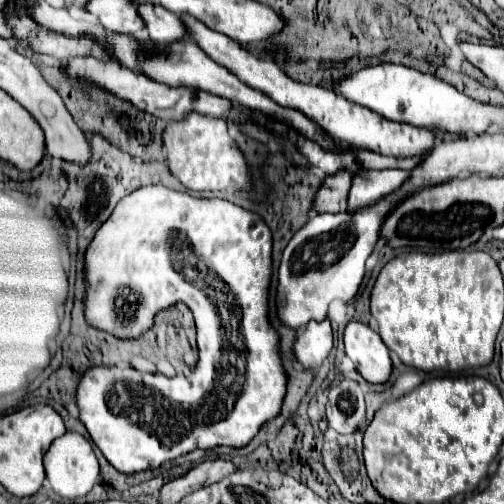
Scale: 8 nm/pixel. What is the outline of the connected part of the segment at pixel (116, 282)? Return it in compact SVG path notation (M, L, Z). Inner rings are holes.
M148 185L142 189L136 189L134 193L126 195L116 209L112 211L112 215L108 217L106 223L102 223L102 227L98 229L96 237L90 241L90 245L86 247L86 255L84 255L84 285L86 285L86 293L84 293L84 317L86 323L94 329L102 329L108 335L122 339L122 341L130 341L130 339L138 339L140 335L144 335L148 329L154 327L154 317L158 315L158 311L166 309L168 305L172 305L172 299L178 299L182 303L186 303L190 307L190 311L194 313L194 321L198 327L198 335L206 335L206 337L198 337L198 349L200 349L200 361L194 367L192 375L176 375L176 377L164 377L164 375L140 375L136 371L102 371L102 369L92 369L88 375L82 377L80 385L78 385L78 409L80 409L80 421L86 425L94 445L102 451L102 455L108 459L108 463L118 469L120 473L140 473L140 471L148 471L148 469L156 469L166 461L172 461L180 455L186 455L194 449L214 449L214 447L234 447L234 449L242 449L246 447L262 429L262 425L266 425L268 421L276 419L282 411L282 403L286 397L286 385L288 385L288 373L284 369L284 359L280 353L280 335L278 331L272 327L270 323L270 307L268 307L268 299L270 299L270 283L272 283L272 233L266 227L266 223L230 203L230 201L222 201L222 199L196 199L188 193L178 193L172 191L164 185Z

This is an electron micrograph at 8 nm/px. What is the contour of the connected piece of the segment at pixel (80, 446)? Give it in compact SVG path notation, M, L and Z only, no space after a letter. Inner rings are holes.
M72 431L64 433L64 437L58 437L52 443L52 449L48 449L44 457L44 467L46 467L46 477L50 481L50 487L64 499L80 499L88 495L100 475L98 459L94 455L90 441L84 439L80 433L72 433Z

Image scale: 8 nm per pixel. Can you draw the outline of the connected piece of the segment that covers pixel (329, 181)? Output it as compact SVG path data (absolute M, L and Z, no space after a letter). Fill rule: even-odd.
M338 173L338 177L326 177L322 189L316 195L314 211L316 213L340 211L340 203L346 201L346 197L348 197L350 181L352 181L352 177L348 177L348 173Z

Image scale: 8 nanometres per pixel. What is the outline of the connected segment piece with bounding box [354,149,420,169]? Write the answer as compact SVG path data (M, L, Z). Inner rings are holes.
M354 149L360 163L368 169L412 169L420 161L408 161L408 159L394 159L394 157L380 157L376 153L368 153L362 149Z

